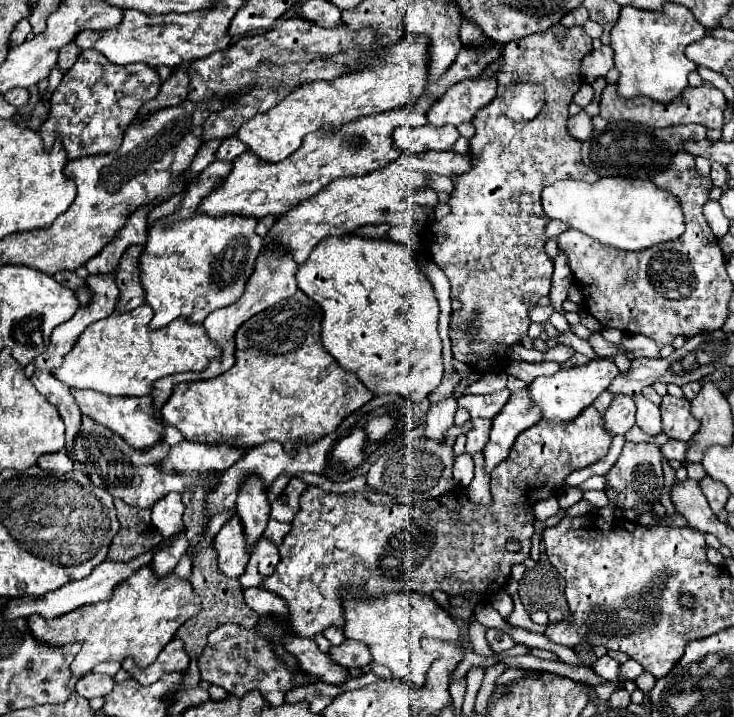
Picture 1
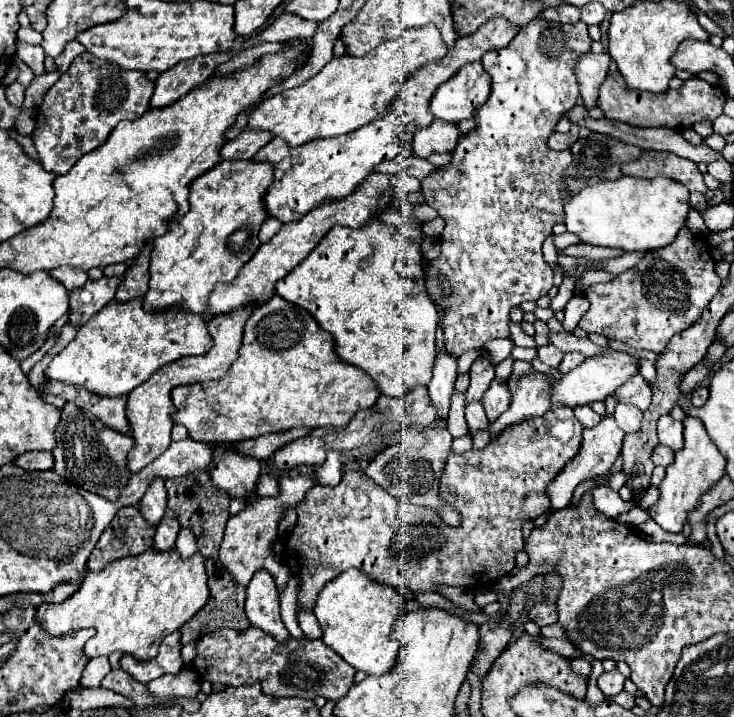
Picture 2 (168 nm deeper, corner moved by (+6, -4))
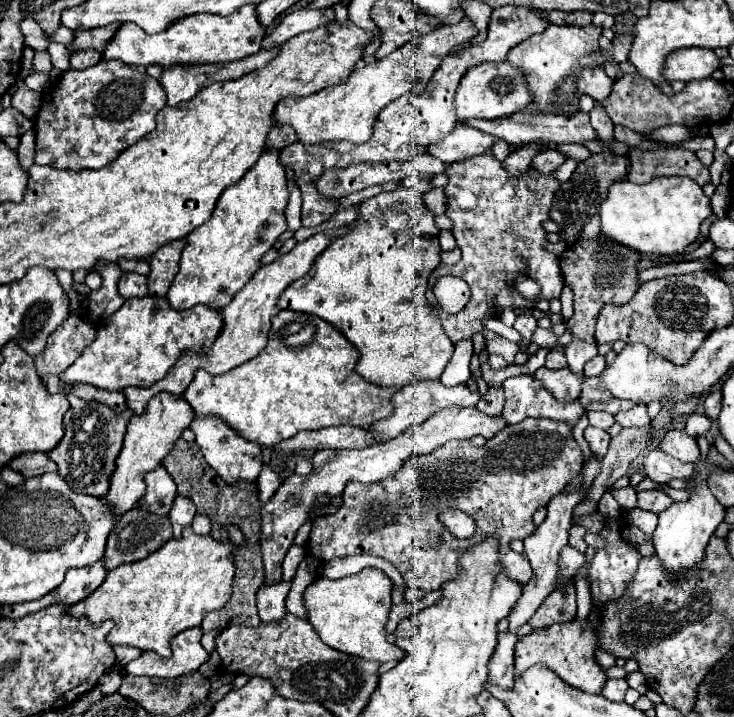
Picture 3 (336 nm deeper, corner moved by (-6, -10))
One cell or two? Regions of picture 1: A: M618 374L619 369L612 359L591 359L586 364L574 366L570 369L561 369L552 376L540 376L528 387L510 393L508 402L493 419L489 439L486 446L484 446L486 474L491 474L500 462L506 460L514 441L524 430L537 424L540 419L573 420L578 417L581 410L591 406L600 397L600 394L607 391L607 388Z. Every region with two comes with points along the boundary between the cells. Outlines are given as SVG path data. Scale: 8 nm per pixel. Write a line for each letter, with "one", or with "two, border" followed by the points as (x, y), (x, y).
A: two, border (528, 386), (531, 399), (541, 412), (542, 418)

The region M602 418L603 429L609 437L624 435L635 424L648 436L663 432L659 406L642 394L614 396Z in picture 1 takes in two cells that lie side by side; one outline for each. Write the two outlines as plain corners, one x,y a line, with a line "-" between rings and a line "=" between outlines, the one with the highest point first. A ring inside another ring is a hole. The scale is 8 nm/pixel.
633,394
633,399
636,409
635,424
648,436
656,436
663,432
659,406
644,398
642,394
=
633,395
614,396
609,408
604,412
603,429
609,437
624,435
635,425
635,402

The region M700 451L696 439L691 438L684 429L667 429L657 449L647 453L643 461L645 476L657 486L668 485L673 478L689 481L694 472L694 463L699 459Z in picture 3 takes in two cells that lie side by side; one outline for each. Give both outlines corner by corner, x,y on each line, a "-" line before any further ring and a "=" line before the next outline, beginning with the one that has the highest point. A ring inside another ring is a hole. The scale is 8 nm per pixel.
667,429
657,449
684,463
696,463
700,456
696,439
688,436
684,429
=
660,449
647,453
643,463
645,476
657,486
666,486
673,478
689,481
695,468
694,463
680,462

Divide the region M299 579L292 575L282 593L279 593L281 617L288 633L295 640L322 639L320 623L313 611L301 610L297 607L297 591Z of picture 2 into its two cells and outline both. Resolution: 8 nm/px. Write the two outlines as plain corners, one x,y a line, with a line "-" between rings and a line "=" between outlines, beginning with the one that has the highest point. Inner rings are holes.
292,575
282,593
279,593
281,617
288,633
295,640
303,640
307,637
302,632
297,618
297,591
299,579
=
297,609
297,618
302,632
308,639
318,640
322,639
320,623
316,619
313,611
305,611

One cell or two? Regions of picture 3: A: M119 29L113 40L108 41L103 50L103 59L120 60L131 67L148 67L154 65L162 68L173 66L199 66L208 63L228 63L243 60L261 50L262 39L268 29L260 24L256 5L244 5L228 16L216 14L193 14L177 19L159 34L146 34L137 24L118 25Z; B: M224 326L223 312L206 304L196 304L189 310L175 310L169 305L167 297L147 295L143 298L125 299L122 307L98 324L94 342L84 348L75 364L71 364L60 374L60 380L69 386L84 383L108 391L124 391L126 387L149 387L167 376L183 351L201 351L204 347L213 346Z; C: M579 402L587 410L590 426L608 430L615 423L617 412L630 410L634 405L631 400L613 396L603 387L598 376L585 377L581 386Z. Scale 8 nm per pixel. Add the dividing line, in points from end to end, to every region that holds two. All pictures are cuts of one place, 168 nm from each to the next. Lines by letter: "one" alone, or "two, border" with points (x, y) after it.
A: one
B: one
C: two, border (587, 411), (601, 410), (614, 415)

